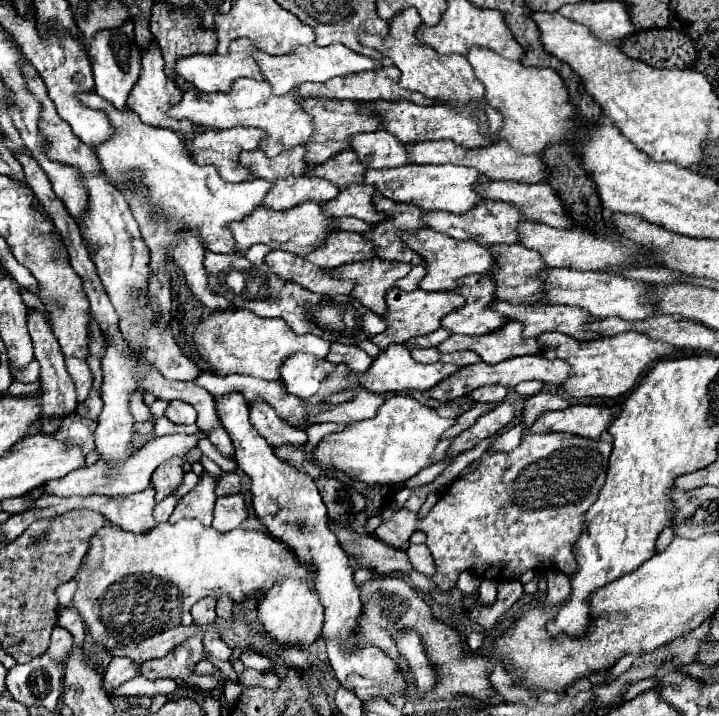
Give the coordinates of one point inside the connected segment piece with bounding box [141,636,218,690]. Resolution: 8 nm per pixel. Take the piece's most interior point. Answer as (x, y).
(179, 664)

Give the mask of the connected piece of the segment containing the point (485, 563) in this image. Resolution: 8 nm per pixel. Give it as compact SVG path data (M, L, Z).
M525 432L515 450L485 452L477 460L475 470L459 476L443 490L425 518L417 518L417 514L401 508L375 530L375 536L393 548L401 548L413 530L425 532L425 544L431 550L437 568L437 574L431 580L441 590L451 590L463 570L473 572L477 578L489 578L495 582L519 580L525 570L559 570L569 576L575 566L571 546L577 534L581 534L581 518L585 510L597 500L597 492L605 482L609 454L611 444L605 440L589 440L567 432Z

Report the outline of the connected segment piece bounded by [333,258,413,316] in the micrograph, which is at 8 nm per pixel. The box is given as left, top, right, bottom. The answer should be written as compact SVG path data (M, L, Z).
M381 258L351 262L333 270L333 276L355 280L357 286L353 288L353 298L359 298L369 310L379 316L387 314L385 294L395 286L395 282L411 272L411 264L403 262L387 262Z

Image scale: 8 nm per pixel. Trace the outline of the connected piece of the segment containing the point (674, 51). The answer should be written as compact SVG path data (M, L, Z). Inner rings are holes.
M673 28L635 32L621 42L621 50L655 68L691 68L697 60L693 40Z

